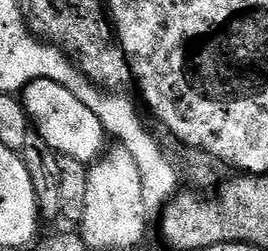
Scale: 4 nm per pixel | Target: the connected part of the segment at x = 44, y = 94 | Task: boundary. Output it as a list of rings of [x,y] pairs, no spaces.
[[[38,79],[24,88],[22,100],[35,132],[40,133],[42,139],[46,139],[46,143],[50,143],[52,150],[61,157],[73,157],[92,163],[105,152],[106,134],[102,123],[98,123],[98,115],[94,115],[94,111],[90,111],[86,103],[79,101],[78,95],[70,95],[66,87],[50,79]]]

